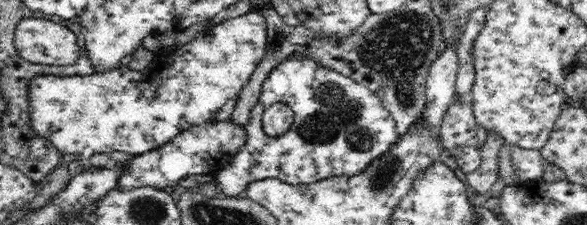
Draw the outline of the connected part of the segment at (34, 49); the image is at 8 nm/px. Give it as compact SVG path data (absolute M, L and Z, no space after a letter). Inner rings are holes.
M47 17L25 18L16 27L16 48L35 63L71 65L79 57L76 34L71 27Z

